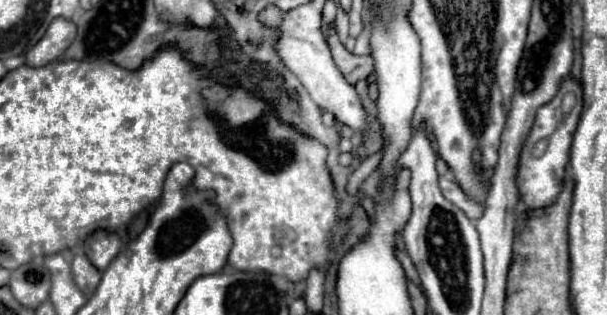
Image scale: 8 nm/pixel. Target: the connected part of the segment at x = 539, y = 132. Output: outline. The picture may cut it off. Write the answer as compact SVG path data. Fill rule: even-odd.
M570 76L560 82L556 96L548 104L538 108L536 120L524 140L524 146L520 152L520 162L518 162L518 172L516 172L518 194L526 208L546 208L546 206L554 204L558 194L562 192L566 164L570 160L570 144L572 144L574 130L578 126L580 112L582 112L582 84ZM566 98L572 100L570 108L564 106Z

